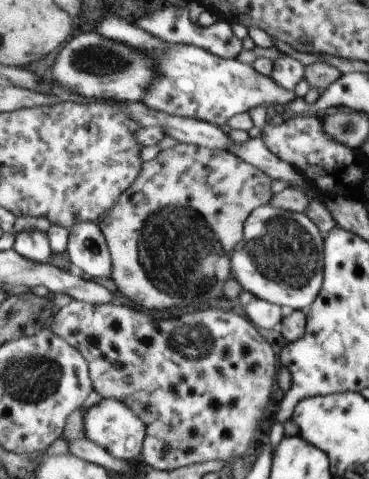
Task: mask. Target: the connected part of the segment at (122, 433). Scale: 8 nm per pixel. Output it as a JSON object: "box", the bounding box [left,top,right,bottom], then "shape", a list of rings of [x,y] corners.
{"box":[83,398,147,461],"shape":[[[102,398],[99,403],[91,406],[83,416],[85,437],[97,446],[106,448],[115,458],[126,461],[141,459],[147,438],[147,425],[130,406],[117,398]]]}

